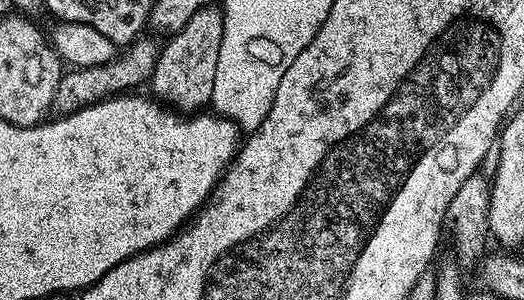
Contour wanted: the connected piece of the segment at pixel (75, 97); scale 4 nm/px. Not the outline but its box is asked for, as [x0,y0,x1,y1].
[52,35,161,115]

